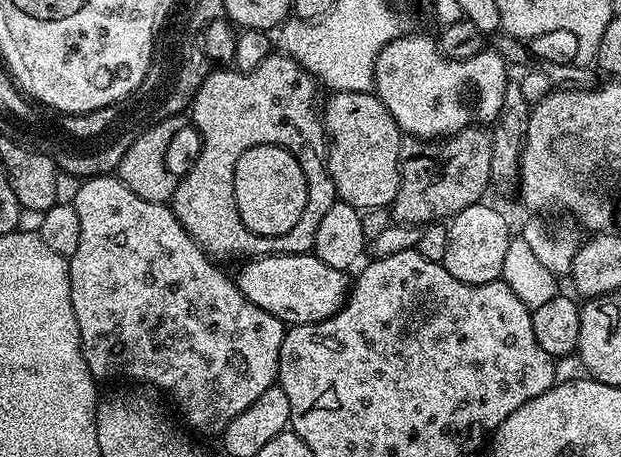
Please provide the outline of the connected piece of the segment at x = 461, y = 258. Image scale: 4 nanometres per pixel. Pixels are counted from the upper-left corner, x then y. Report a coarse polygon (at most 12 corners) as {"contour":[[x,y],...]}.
{"contour":[[485,201],[449,219],[442,267],[464,284],[501,279],[512,231]]}

